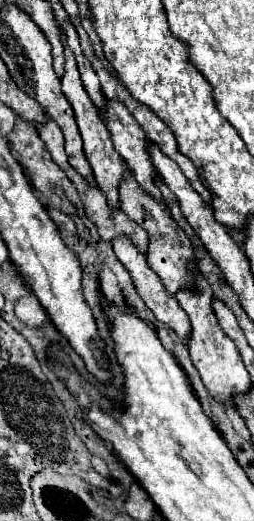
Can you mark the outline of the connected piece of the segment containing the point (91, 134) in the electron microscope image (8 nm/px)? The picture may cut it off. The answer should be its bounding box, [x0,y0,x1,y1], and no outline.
[61,32,127,206]

